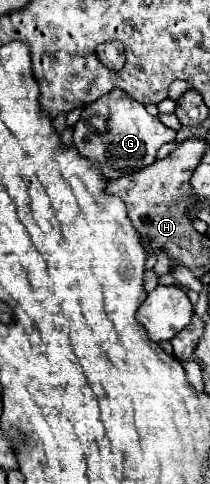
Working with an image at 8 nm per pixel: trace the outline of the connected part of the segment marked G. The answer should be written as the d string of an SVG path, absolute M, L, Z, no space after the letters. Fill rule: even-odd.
M112 92L110 96L102 96L94 104L86 106L74 126L76 150L86 160L100 162L100 172L108 180L116 180L150 166L156 160L160 146L174 140L176 130L166 128L156 116L150 116L140 102L124 96L122 92Z

